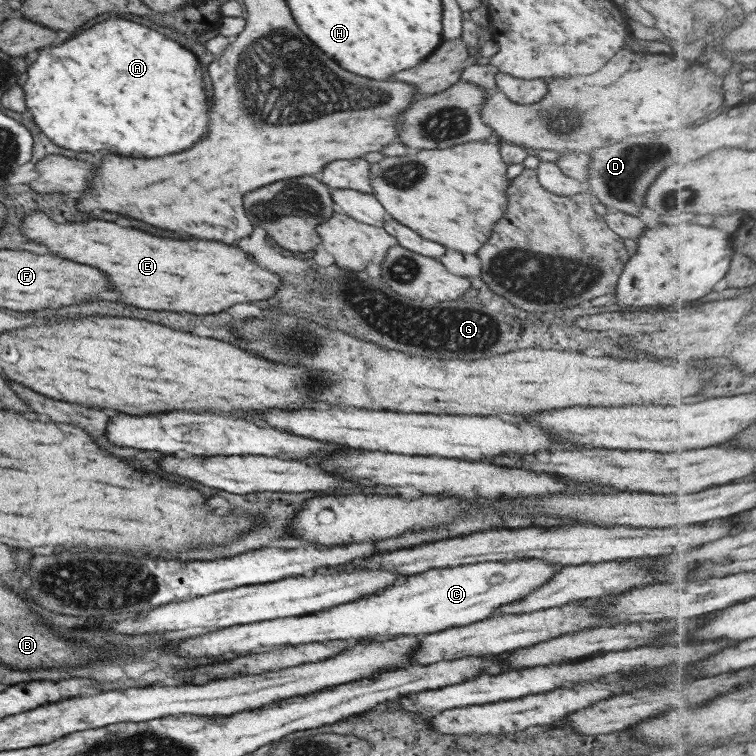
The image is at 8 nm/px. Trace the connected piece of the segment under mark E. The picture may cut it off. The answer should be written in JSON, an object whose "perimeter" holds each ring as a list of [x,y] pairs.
{"perimeter":[[[32,211],[22,222],[22,234],[66,260],[104,270],[120,300],[136,308],[216,314],[241,302],[264,302],[280,286],[276,274],[256,266],[248,258],[249,254],[222,242],[166,240],[106,220],[56,224],[50,216],[42,211]]]}

